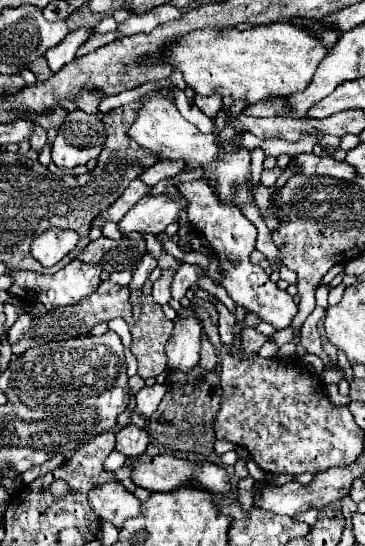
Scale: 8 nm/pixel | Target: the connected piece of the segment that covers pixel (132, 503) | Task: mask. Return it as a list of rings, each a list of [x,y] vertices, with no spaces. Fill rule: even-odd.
[[[105,482],[89,490],[89,506],[101,520],[121,528],[127,518],[139,516],[141,502],[121,482]]]

